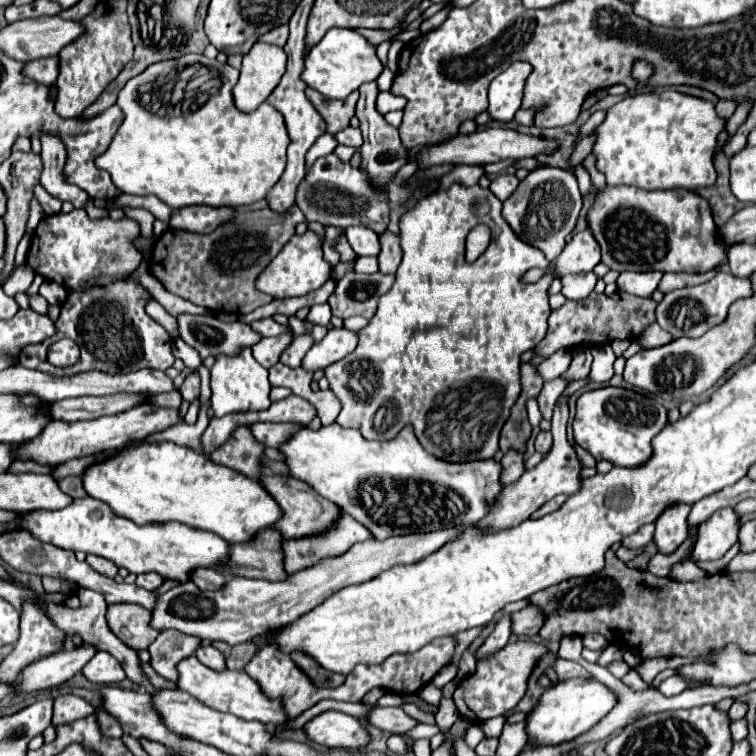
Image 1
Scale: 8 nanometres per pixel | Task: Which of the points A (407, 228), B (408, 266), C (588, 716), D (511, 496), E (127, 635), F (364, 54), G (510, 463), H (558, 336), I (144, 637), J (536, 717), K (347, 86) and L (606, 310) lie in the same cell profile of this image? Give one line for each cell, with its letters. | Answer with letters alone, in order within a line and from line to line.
A B
C J
D
E I
F K
G
H L

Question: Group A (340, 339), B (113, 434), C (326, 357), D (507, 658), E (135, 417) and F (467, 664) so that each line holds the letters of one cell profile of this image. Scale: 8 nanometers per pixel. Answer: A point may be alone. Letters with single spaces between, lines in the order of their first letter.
A C
B E
D
F

